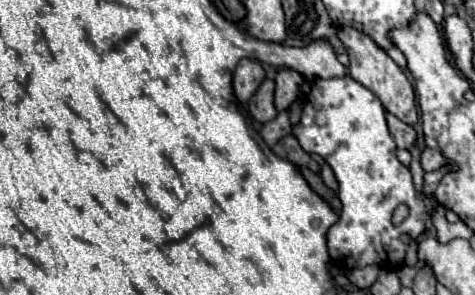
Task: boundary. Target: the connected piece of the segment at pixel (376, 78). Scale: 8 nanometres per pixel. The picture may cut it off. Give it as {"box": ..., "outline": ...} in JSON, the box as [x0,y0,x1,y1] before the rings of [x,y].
{"box":[337,26,417,124],"outline":[[[343,26],[343,28],[339,28],[337,36],[343,42],[343,46],[347,50],[347,56],[349,56],[349,76],[353,80],[357,80],[359,84],[363,84],[365,88],[369,88],[381,100],[381,104],[387,112],[397,116],[401,122],[413,122],[415,124],[417,122],[415,92],[413,92],[413,86],[409,84],[405,72],[363,30]]]}

